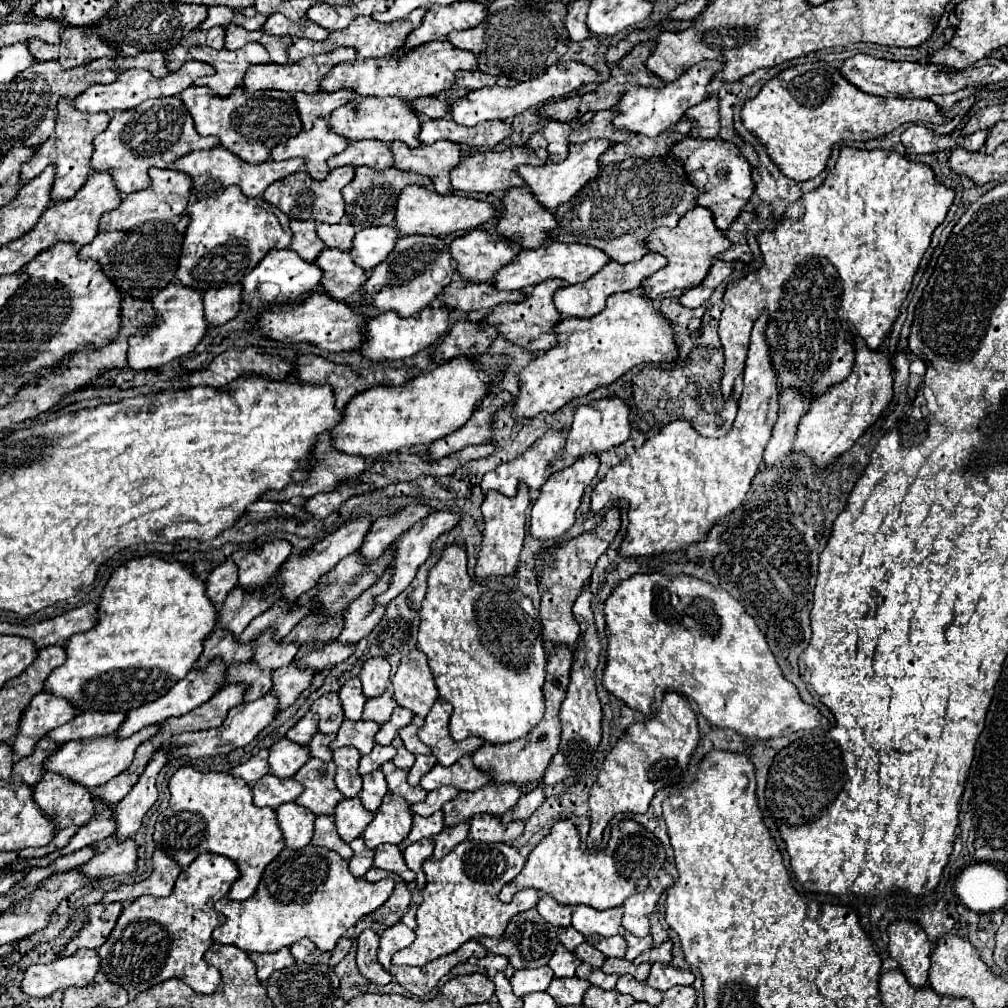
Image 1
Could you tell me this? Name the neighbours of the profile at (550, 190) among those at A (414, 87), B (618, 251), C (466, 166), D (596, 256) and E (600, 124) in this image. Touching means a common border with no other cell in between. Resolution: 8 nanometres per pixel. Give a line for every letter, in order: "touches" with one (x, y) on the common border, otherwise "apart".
A: apart
B: touches (577, 192)
C: touches (529, 165)
D: apart
E: touches (592, 139)

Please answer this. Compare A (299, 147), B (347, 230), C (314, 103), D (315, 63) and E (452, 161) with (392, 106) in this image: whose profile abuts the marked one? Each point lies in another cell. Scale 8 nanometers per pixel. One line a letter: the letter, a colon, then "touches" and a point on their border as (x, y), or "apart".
A: touches (335, 132)
B: apart
C: touches (338, 107)
D: apart
E: touches (405, 143)

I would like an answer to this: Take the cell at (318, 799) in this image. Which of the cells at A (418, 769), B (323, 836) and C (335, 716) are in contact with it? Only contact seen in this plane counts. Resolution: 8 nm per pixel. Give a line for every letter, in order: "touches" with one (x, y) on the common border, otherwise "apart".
A: apart
B: touches (324, 814)
C: apart

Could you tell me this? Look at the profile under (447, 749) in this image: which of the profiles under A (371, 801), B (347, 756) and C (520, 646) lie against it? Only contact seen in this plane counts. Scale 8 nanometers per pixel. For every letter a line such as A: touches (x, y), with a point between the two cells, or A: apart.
A: apart
B: apart
C: touches (448, 725)

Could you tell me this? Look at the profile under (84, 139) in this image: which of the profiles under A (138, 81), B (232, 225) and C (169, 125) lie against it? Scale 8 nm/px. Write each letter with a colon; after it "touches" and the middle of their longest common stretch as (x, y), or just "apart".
A: touches (87, 112)
B: apart
C: touches (93, 142)

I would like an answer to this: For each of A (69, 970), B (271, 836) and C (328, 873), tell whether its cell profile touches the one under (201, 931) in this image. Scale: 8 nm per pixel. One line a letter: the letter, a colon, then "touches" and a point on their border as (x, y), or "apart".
A: touches (100, 959)
B: touches (225, 857)
C: touches (219, 913)

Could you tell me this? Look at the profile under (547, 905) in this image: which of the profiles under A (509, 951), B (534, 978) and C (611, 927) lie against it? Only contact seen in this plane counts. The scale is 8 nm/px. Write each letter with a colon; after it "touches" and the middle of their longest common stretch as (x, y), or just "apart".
A: touches (545, 919)
B: apart
C: touches (571, 915)

